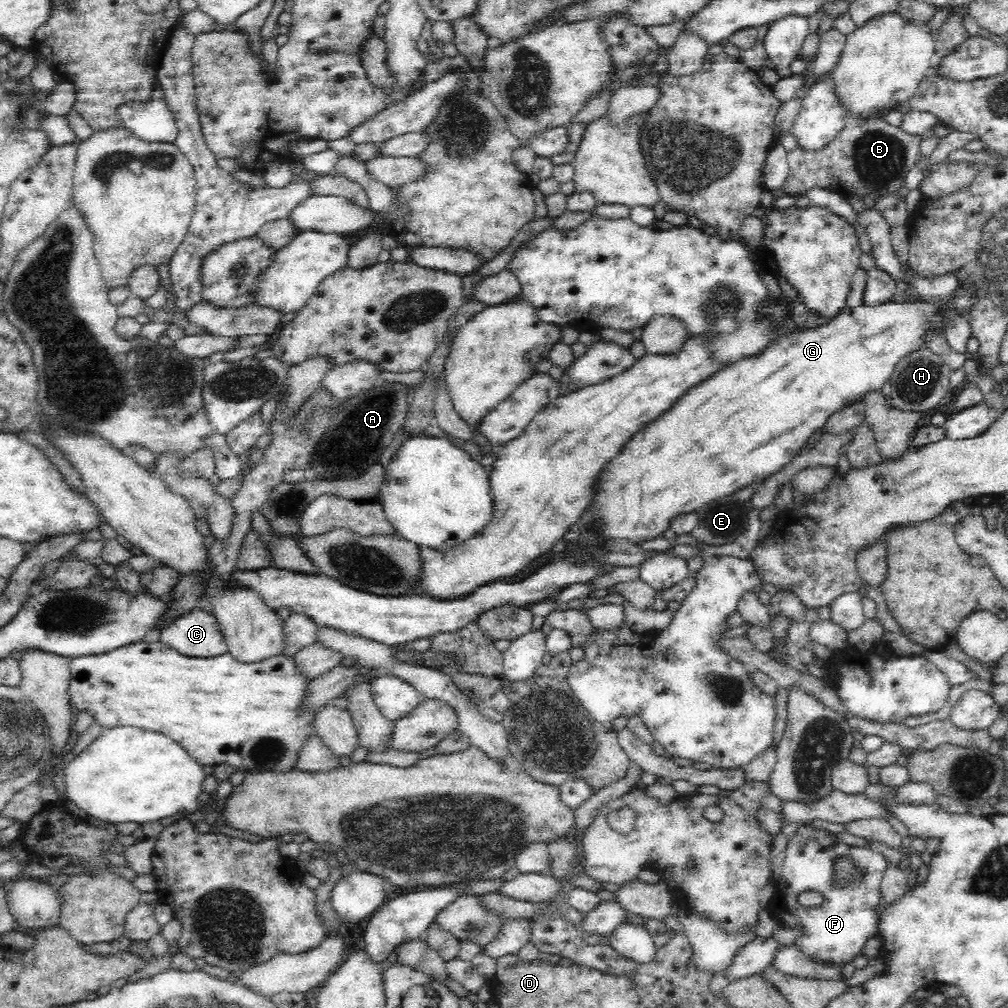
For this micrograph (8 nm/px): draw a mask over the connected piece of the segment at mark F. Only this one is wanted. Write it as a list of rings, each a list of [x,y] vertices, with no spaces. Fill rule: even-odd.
[[[802,824],[789,838],[782,874],[773,882],[774,894],[766,908],[776,922],[802,932],[794,945],[806,957],[836,966],[852,962],[855,956],[861,954],[866,941],[877,935],[881,915],[888,906],[880,892],[887,864],[882,854],[873,852],[869,847],[859,848],[836,842],[826,830]],[[842,856],[850,857],[862,876],[852,881],[850,886],[838,888],[834,885],[834,860]],[[808,890],[820,892],[824,902],[814,908],[801,906],[797,896]]]

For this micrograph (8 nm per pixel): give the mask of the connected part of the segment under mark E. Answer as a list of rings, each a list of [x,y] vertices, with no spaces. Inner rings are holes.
[[[728,495],[716,498],[694,513],[699,524],[689,533],[697,542],[719,546],[734,542],[749,523],[749,504]]]

